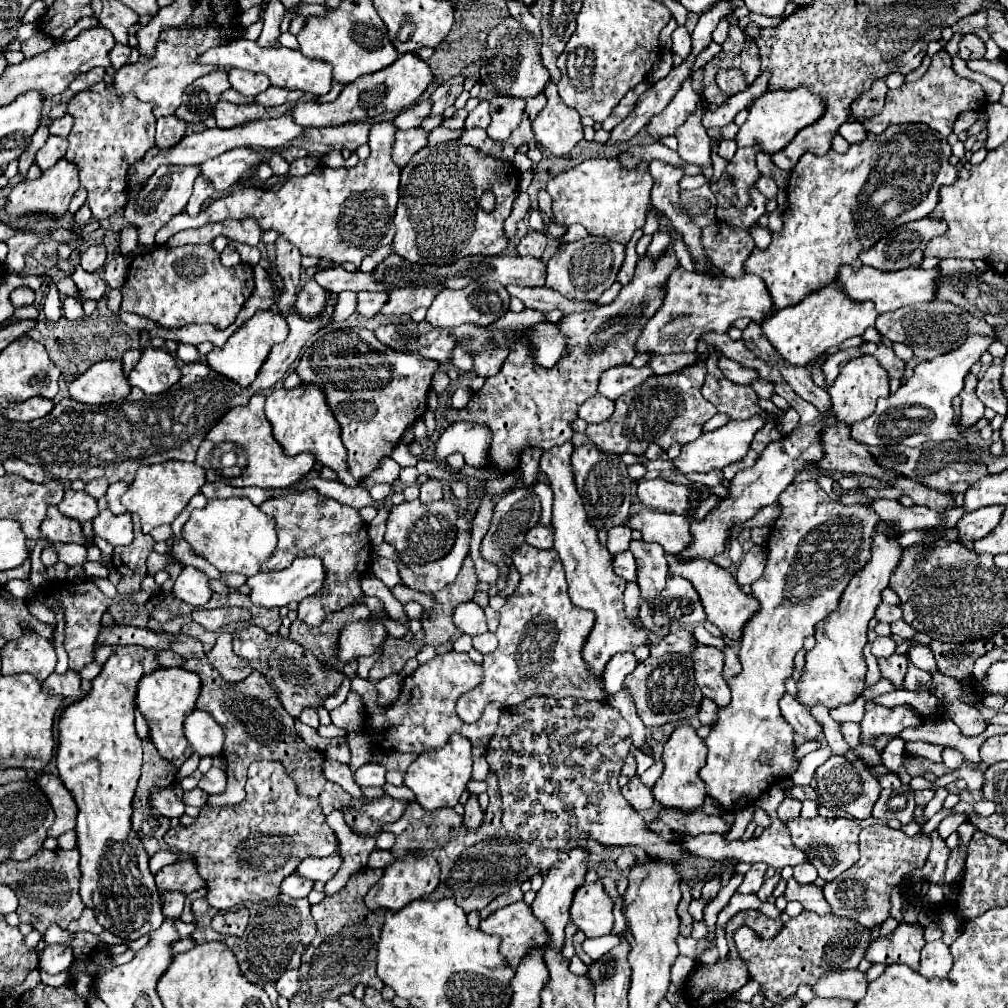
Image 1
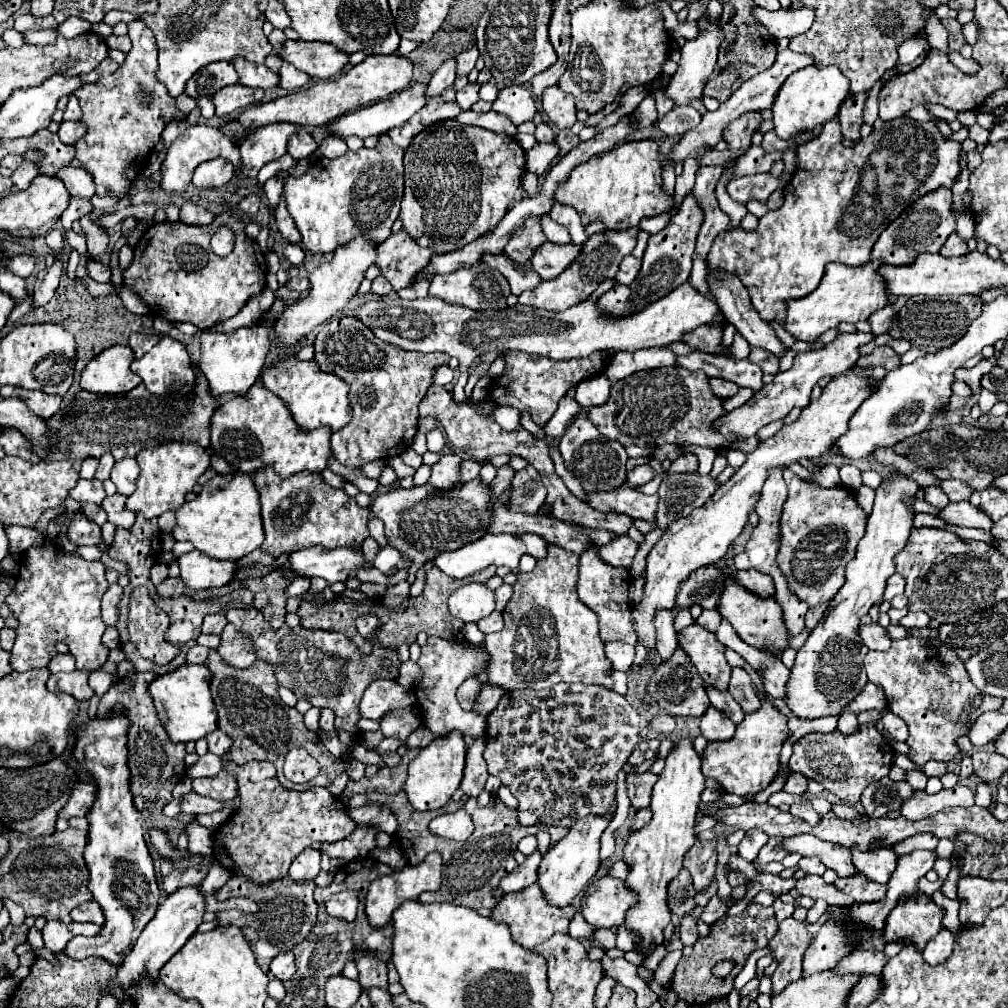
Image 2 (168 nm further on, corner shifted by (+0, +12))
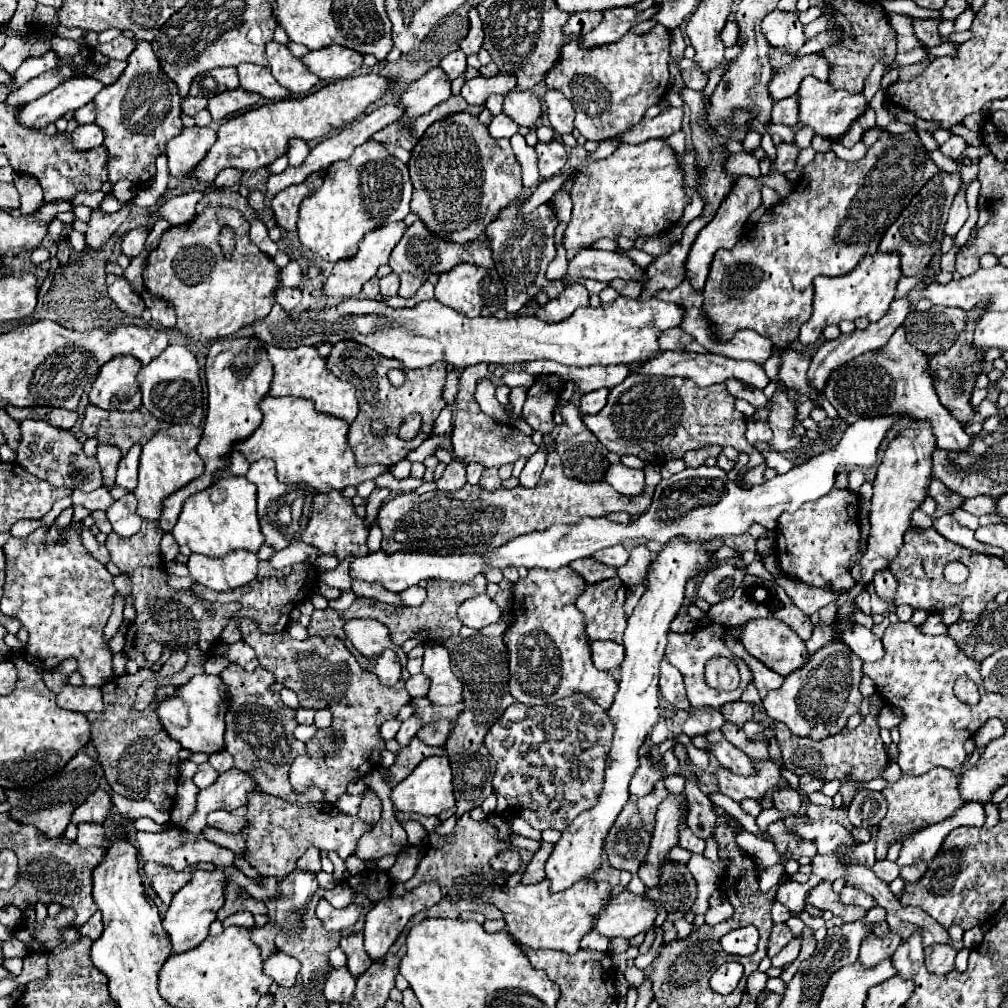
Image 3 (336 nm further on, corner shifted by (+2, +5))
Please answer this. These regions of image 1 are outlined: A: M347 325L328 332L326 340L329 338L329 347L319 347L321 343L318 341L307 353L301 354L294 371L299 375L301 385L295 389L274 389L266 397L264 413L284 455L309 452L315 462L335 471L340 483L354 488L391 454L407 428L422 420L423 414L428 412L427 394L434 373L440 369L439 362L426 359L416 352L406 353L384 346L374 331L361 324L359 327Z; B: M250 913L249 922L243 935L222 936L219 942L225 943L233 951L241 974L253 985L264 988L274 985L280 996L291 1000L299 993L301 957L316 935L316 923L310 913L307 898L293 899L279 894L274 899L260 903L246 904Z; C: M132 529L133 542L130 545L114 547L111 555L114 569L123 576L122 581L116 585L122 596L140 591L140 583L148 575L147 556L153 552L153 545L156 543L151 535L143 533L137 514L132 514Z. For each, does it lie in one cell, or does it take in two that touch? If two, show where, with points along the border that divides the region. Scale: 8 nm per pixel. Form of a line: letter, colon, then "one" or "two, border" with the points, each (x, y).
A: two, border (301, 384), (315, 385), (324, 395), (326, 405), (340, 427), (348, 469), (359, 481)
B: two, border (298, 970), (286, 970), (278, 978), (275, 985)
C: one

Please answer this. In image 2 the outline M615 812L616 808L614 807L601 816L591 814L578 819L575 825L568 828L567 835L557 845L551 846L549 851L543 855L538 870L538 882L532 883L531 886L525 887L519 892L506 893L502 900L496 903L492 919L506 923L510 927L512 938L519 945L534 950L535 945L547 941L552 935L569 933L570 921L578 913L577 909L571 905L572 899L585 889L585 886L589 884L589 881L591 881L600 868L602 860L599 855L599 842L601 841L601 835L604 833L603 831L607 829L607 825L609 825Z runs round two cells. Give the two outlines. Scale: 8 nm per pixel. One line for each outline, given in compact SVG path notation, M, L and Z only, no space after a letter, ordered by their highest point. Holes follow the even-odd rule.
M614 807L601 816L595 814L583 816L577 820L575 825L568 828L567 835L557 845L551 846L549 851L543 855L538 870L538 884L549 904L559 907L571 904L572 899L580 894L596 875L602 863L599 855L601 835L607 829L615 812Z
M536 882L519 892L506 893L502 900L496 903L492 919L506 923L510 927L515 942L527 949L534 950L535 945L547 941L552 935L568 934L570 921L573 920L576 913L578 913L577 909L571 904L565 907L549 904L543 896L541 887Z

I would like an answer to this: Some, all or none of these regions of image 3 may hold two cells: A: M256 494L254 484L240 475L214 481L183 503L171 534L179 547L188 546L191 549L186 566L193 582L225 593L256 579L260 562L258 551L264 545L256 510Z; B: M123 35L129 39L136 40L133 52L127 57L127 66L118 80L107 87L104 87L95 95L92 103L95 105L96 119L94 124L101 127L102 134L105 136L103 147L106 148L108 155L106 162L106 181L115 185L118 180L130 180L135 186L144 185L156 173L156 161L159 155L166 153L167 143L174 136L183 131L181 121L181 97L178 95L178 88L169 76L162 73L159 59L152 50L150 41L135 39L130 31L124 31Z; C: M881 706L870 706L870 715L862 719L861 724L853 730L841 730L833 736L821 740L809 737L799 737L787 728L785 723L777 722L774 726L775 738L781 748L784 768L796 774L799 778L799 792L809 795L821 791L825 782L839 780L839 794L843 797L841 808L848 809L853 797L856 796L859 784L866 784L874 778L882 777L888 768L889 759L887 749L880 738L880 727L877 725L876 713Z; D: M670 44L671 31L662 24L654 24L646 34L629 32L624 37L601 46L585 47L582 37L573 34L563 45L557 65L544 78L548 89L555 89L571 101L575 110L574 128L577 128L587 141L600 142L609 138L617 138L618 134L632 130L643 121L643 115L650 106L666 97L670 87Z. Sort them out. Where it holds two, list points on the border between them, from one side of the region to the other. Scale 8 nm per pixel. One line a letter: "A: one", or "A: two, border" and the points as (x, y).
A: two, border (192, 553), (196, 552), (211, 557), (223, 557), (237, 549), (246, 549), (257, 553)
B: one
C: two, border (800, 777), (807, 773), (810, 776), (818, 777), (824, 782)
D: one

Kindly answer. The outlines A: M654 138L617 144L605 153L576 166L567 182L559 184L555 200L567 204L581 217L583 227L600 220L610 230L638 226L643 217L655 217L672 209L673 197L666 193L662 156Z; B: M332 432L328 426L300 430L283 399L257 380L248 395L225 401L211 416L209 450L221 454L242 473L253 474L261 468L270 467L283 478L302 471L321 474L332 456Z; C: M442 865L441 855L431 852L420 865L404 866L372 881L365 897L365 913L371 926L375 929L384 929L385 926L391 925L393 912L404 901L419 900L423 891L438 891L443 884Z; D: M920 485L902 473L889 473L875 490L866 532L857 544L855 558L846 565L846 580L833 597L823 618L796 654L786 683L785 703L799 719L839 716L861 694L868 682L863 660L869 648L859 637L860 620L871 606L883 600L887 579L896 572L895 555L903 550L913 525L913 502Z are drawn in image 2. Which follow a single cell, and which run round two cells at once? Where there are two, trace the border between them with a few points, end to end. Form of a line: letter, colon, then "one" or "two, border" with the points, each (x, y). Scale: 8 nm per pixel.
A: one
B: one
C: one
D: one

